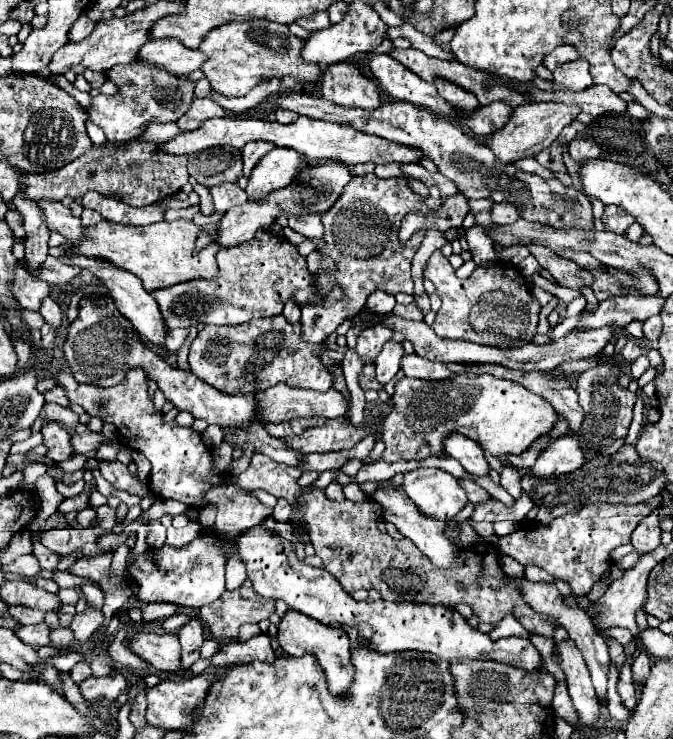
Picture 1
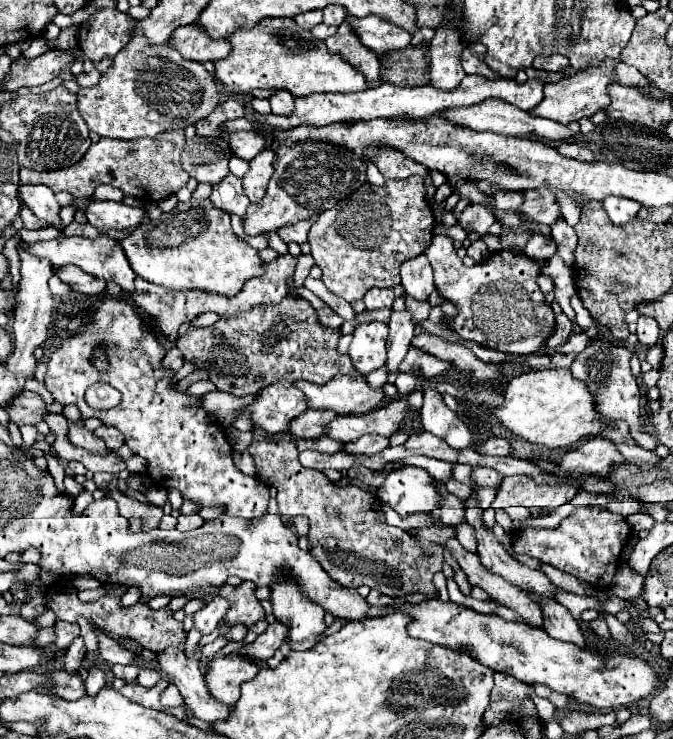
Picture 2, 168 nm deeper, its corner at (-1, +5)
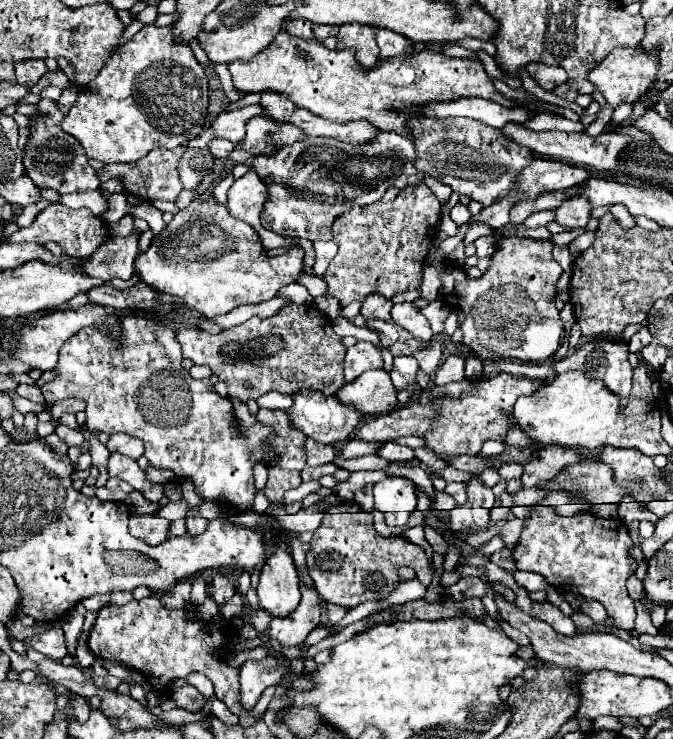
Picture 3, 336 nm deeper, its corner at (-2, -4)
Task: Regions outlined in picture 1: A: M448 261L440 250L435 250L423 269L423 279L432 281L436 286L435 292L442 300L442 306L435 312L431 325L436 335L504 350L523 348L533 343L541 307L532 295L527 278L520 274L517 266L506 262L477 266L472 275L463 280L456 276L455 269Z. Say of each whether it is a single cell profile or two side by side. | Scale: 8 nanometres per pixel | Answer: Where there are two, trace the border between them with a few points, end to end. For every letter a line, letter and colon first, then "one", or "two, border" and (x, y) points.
A: one

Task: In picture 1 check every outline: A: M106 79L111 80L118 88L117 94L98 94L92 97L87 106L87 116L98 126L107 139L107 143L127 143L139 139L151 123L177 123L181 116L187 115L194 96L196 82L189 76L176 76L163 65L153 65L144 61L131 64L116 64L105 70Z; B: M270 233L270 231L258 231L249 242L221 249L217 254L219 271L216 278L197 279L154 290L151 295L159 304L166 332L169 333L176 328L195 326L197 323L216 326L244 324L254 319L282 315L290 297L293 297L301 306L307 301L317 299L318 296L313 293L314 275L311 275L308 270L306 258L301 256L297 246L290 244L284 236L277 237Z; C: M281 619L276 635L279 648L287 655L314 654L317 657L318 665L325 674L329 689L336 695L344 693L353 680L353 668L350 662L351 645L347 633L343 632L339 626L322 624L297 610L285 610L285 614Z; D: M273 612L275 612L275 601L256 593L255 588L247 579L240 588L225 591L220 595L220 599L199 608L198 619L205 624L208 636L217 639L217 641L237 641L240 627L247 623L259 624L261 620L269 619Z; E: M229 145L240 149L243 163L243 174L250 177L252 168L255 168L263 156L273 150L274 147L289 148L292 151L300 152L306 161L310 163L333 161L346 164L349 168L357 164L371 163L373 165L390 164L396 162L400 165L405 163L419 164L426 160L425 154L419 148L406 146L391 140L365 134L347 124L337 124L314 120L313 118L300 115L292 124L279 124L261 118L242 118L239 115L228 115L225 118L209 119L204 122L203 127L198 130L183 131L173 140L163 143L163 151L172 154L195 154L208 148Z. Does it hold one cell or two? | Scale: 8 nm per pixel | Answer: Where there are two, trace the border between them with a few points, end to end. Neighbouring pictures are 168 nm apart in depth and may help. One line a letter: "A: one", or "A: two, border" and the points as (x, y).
A: one
B: one
C: one
D: one
E: two, border (275, 146), (270, 142), (260, 139), (248, 141), (240, 149)

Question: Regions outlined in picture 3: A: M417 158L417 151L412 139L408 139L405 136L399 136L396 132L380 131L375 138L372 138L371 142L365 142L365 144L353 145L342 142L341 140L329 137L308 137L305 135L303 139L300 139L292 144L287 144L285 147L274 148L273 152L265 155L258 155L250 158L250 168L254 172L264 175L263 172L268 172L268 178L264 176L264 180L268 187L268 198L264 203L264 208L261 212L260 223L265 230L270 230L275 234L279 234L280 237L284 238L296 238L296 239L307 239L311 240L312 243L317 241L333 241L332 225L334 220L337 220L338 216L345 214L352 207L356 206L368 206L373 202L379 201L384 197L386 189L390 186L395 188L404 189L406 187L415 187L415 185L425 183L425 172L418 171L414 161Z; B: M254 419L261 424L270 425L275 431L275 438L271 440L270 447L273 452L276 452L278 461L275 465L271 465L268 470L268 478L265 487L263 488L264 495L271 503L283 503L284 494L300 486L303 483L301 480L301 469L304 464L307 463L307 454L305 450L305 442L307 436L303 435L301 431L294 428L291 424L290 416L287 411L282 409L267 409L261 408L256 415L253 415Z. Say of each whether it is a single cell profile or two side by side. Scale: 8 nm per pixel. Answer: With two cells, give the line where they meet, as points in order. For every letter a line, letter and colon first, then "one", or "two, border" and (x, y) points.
A: one
B: one

